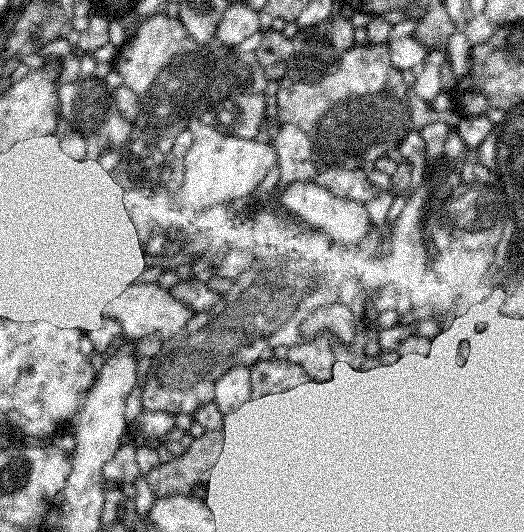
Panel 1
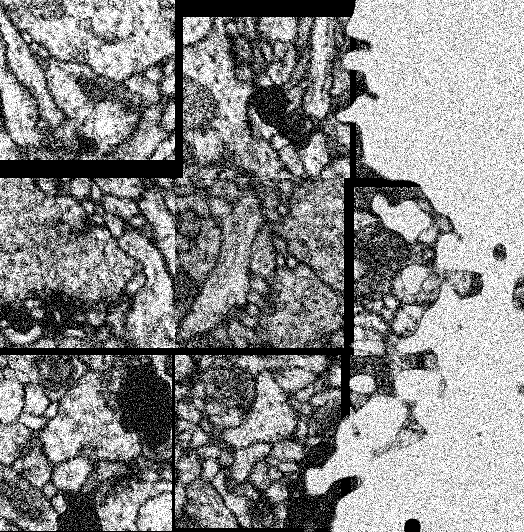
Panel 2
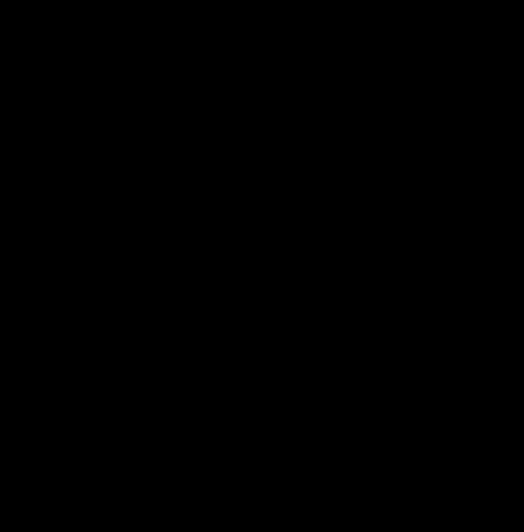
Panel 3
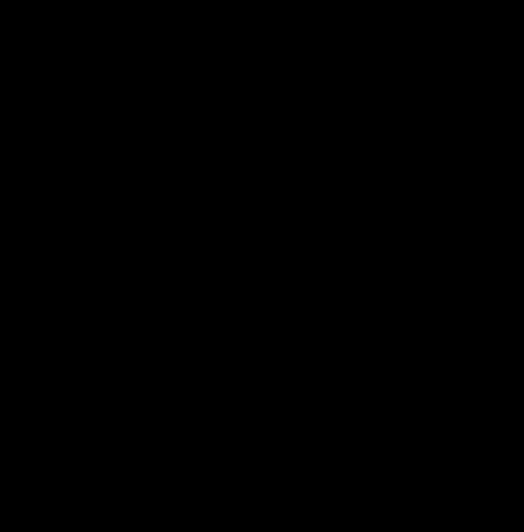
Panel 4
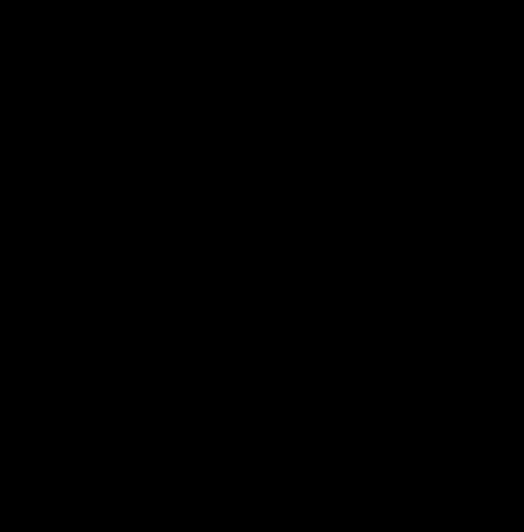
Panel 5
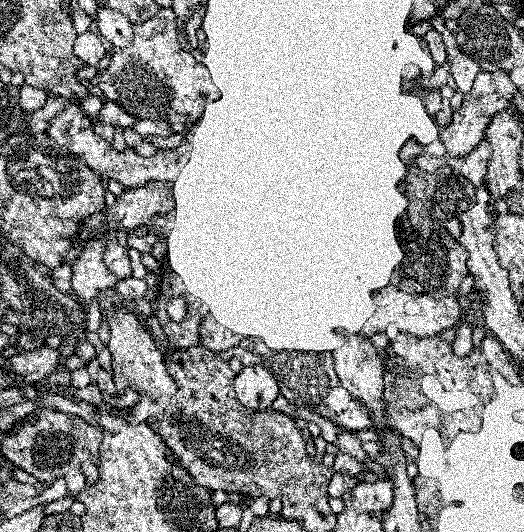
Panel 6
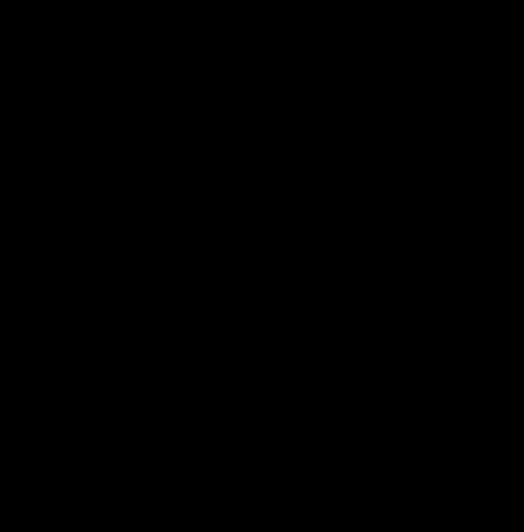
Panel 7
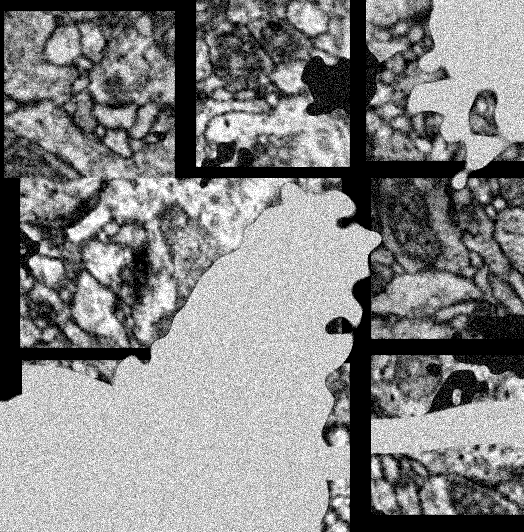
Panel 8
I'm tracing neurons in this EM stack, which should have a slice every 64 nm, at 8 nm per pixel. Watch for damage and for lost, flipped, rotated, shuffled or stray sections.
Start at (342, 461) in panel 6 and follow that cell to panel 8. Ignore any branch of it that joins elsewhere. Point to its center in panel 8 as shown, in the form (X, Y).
(343, 498)

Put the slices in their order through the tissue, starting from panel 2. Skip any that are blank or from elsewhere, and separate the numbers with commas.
2, 8, 6, 1

